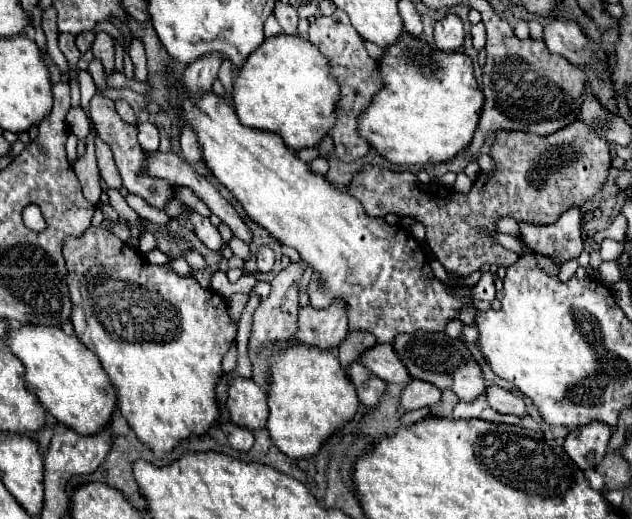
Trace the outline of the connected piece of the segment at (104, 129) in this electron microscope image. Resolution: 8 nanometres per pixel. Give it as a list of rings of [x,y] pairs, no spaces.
[[[95,94],[89,102],[89,116],[91,116],[91,122],[99,134],[99,138],[111,146],[113,150],[113,158],[115,158],[115,164],[119,168],[119,174],[121,174],[121,180],[123,180],[123,186],[127,188],[127,192],[131,194],[137,194],[141,198],[145,198],[151,206],[157,206],[159,210],[163,210],[163,206],[167,204],[169,196],[173,194],[173,188],[169,188],[169,184],[157,184],[159,180],[149,180],[149,176],[145,176],[145,172],[139,174],[139,166],[141,166],[141,160],[145,160],[145,152],[139,148],[137,144],[137,126],[133,124],[127,124],[119,118],[119,114],[115,112],[115,106],[113,106],[113,100],[111,98],[105,98],[101,94]]]

